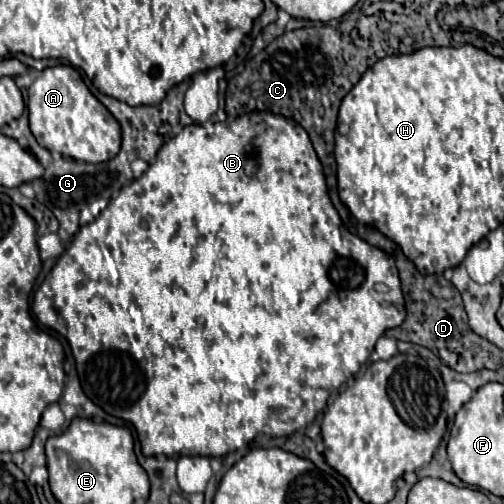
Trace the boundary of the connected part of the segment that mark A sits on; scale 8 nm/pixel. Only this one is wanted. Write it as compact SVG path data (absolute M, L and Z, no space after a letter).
M70 65L48 67L38 75L38 79L28 87L28 111L30 129L36 141L50 151L58 151L86 163L108 161L120 151L122 135L118 121L92 95L80 73Z

